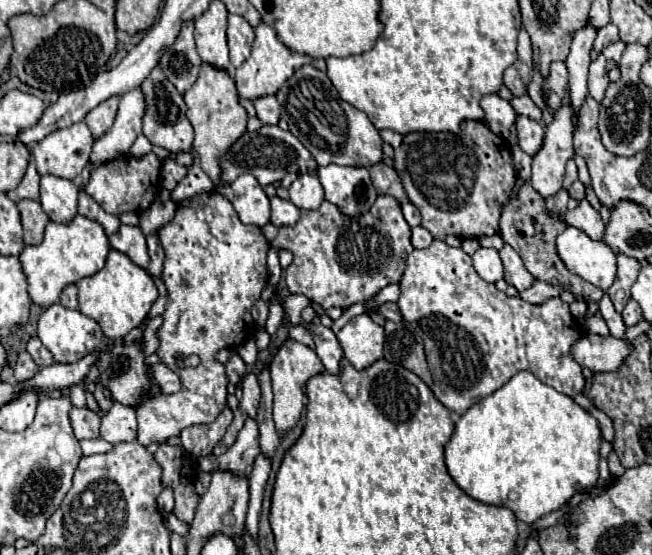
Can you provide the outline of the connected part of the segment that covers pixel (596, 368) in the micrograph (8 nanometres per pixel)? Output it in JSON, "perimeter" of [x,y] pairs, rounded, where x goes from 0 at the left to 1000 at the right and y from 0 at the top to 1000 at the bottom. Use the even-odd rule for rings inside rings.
{"perimeter":[[[894,605],[885,620],[879,620],[876,638],[879,645],[903,663],[906,670],[943,670],[956,659],[962,638],[968,638],[968,616],[959,609],[943,605]]]}

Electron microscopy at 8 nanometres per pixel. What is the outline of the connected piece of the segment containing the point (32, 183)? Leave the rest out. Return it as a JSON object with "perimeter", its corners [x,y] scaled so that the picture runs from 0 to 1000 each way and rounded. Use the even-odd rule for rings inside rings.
{"perimeter":[[[51,285],[44,288],[44,303],[35,317],[35,324],[29,328],[29,335],[14,346],[14,353],[20,360],[35,360],[35,357],[48,357],[48,360],[60,360],[60,314],[57,314],[57,303],[54,303],[54,292]]]}

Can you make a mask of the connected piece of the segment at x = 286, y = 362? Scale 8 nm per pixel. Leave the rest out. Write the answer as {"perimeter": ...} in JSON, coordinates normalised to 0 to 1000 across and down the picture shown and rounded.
{"perimeter":[[[440,609],[425,638],[419,641],[419,652],[413,656],[413,667],[416,667],[416,692],[419,692],[419,757],[422,757],[422,768],[431,782],[437,782],[443,771],[449,771],[462,750],[462,739],[465,739],[465,724],[468,724],[468,688],[477,681],[477,677],[486,677],[495,670],[495,652],[489,652],[489,641],[474,627],[474,623],[465,623],[462,616],[452,616],[446,609]]]}

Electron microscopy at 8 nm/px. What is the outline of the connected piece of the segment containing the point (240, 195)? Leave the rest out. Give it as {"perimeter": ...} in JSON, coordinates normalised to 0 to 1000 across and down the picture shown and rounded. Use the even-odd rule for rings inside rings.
{"perimeter":[[[370,314],[354,335],[354,368],[373,404],[406,407],[413,400],[413,357],[385,314]]]}

